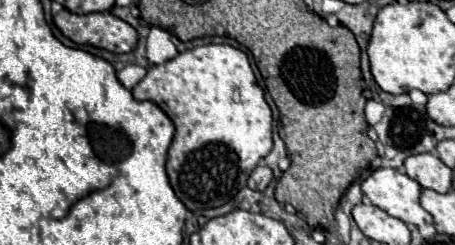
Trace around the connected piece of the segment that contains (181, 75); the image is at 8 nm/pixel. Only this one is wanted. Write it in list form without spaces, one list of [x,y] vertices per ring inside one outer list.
[[[204,44],[178,54],[176,58],[148,68],[148,74],[132,88],[136,100],[152,100],[174,122],[176,134],[168,150],[166,172],[176,196],[192,212],[216,208],[234,198],[248,180],[248,174],[272,150],[272,110],[258,86],[248,56],[228,44]]]

